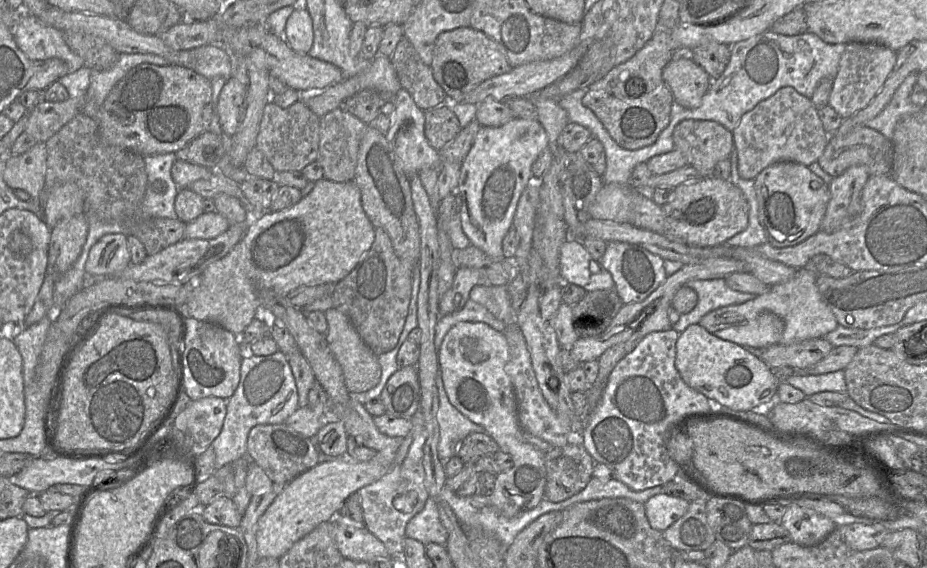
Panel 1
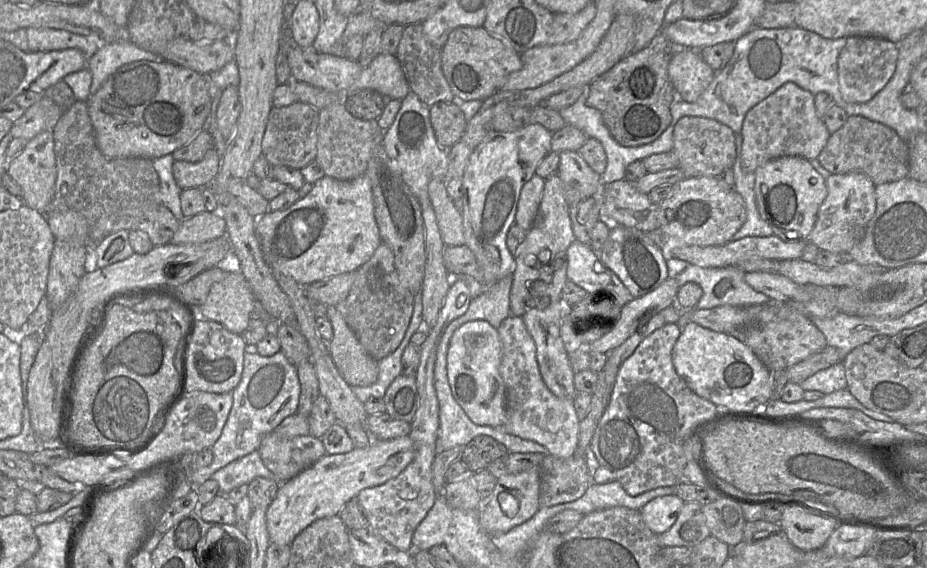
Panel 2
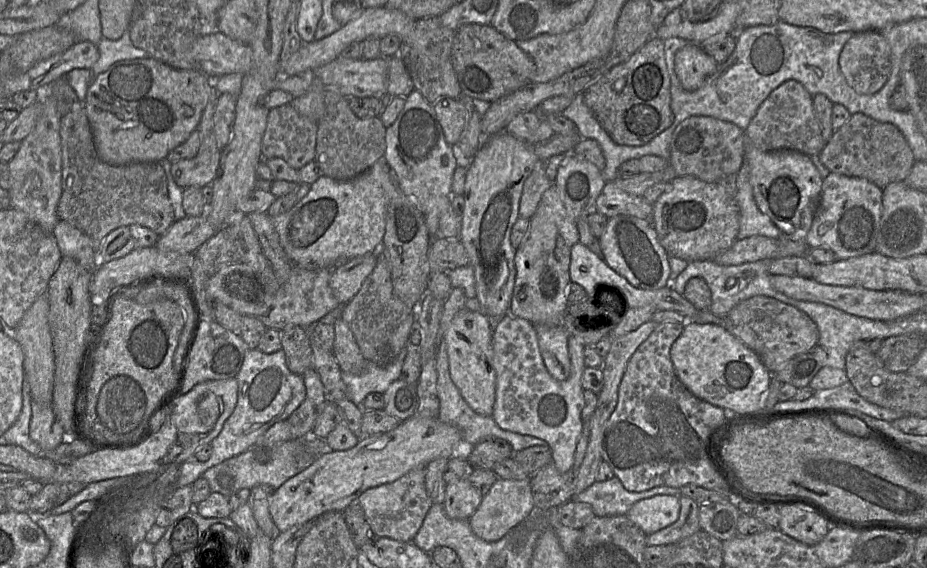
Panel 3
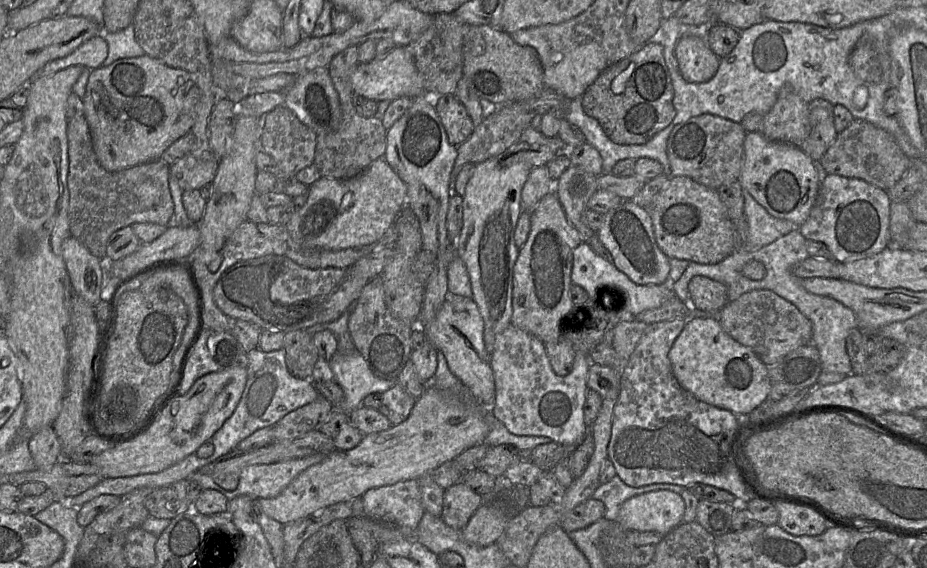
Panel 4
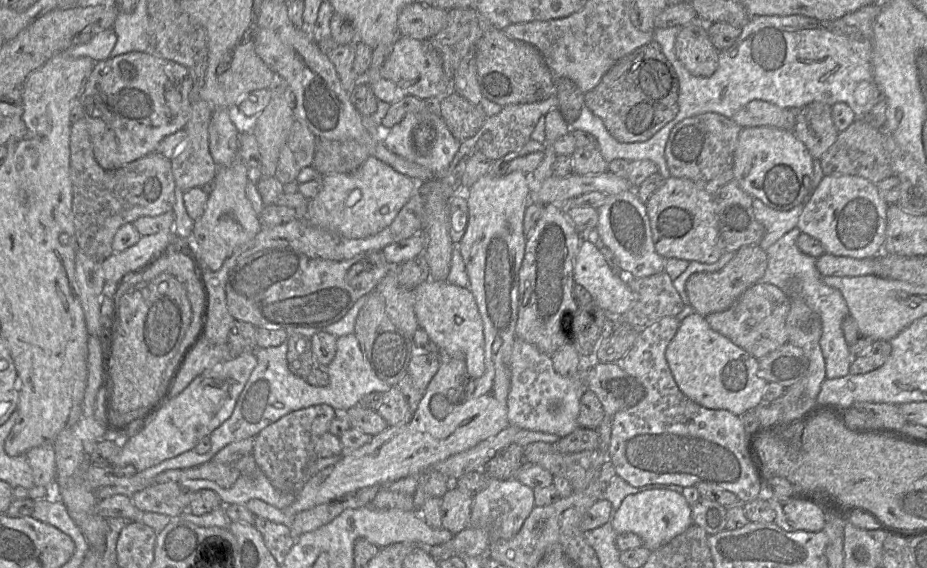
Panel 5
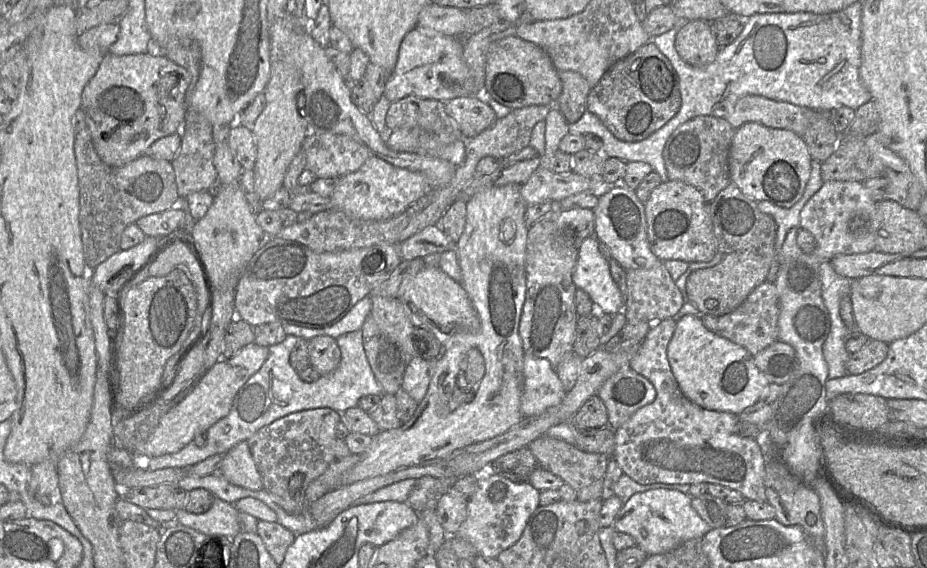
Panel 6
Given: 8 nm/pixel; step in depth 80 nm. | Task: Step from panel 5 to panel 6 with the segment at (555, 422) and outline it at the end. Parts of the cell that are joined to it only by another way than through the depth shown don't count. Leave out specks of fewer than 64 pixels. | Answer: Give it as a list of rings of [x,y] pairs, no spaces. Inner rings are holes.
[[[525,353],[520,409],[524,417],[536,416],[559,404],[566,391],[549,360]]]

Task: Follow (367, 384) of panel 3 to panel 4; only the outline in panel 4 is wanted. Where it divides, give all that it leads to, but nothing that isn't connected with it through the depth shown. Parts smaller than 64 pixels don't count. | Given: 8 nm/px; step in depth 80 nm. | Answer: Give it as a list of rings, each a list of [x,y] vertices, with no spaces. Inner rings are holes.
[[[358,352],[335,353],[325,366],[345,394],[345,413],[350,413],[362,405],[364,397],[370,393],[383,393],[397,381],[386,380],[374,375],[364,357]]]

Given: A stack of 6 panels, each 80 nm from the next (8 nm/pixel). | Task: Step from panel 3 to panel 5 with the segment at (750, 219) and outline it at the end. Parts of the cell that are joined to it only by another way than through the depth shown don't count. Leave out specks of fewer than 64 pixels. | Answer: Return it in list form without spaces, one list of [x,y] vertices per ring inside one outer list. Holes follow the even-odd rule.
[[[753,198],[752,207],[755,218],[765,229],[759,246],[766,250],[787,232],[797,227],[804,204],[797,205],[788,211],[779,211],[765,205],[761,200]]]

